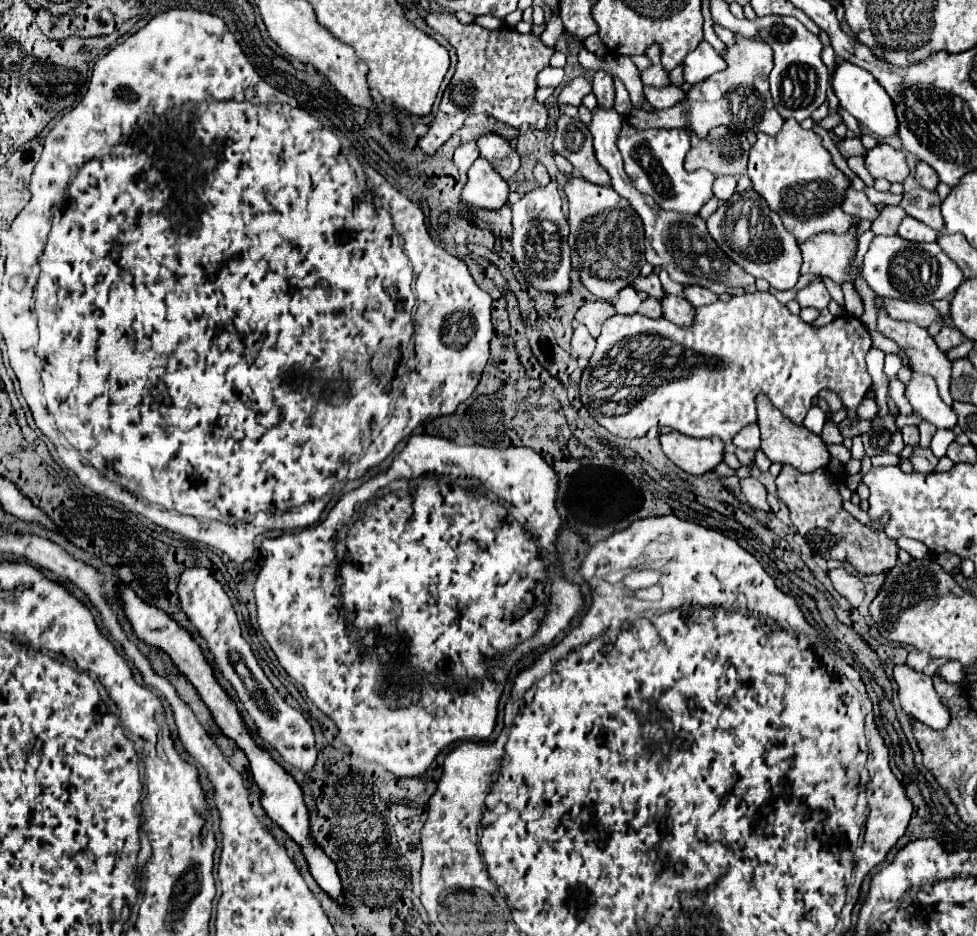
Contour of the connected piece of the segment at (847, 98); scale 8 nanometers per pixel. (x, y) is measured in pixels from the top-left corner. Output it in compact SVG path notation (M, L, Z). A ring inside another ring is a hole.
M840 62L832 76L832 88L840 100L840 106L844 110L848 110L872 134L882 136L882 138L898 134L898 118L894 112L894 102L890 100L886 90L874 80L874 76L870 76L870 72L858 68L854 64L848 64L848 62Z

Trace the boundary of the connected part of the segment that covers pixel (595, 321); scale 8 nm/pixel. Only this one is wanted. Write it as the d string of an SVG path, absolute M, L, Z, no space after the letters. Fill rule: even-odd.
M598 300L598 302L586 302L586 304L576 312L572 326L576 328L578 324L584 324L584 326L590 324L590 326L588 326L590 336L598 338L604 320L608 320L608 318L614 316L614 314L616 314L616 310L614 310L614 306L612 306L610 302L602 302L602 300Z

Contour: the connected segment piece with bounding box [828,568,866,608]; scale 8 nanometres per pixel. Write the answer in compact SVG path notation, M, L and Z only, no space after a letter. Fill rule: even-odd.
M836 568L836 570L830 570L830 580L834 584L834 590L840 592L854 608L858 608L866 596L866 590L864 590L864 584L860 582L858 576L854 574L848 574L844 568Z

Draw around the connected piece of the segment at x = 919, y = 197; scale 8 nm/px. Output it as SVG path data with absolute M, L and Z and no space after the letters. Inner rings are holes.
M916 188L916 190L904 192L900 208L908 216L928 224L934 230L942 230L944 228L944 220L940 216L940 198L938 198L936 192L928 192L924 188Z

